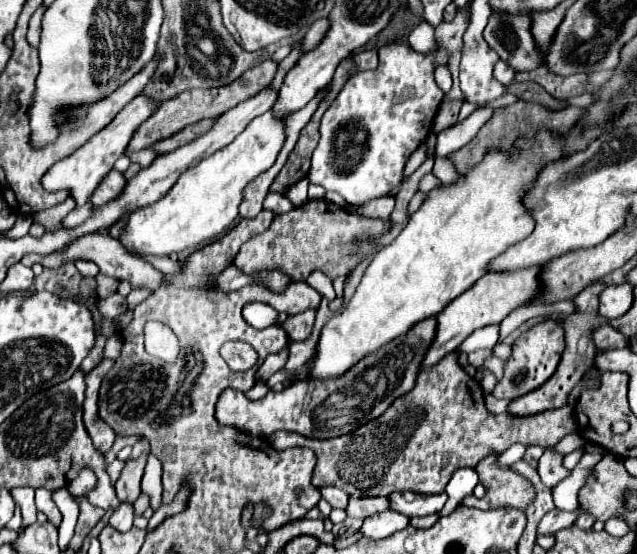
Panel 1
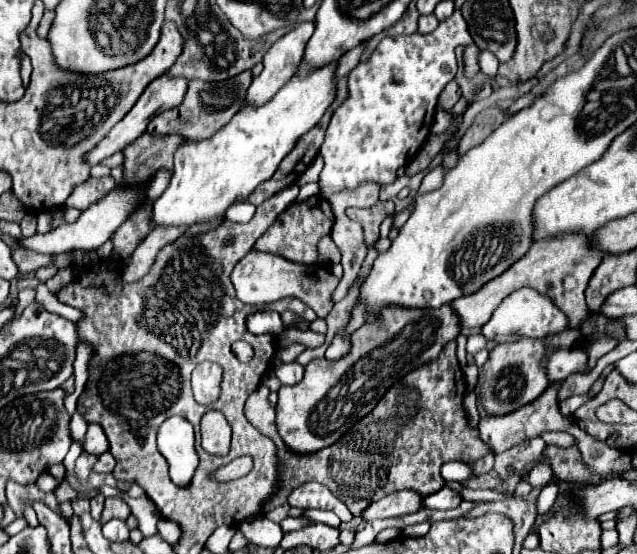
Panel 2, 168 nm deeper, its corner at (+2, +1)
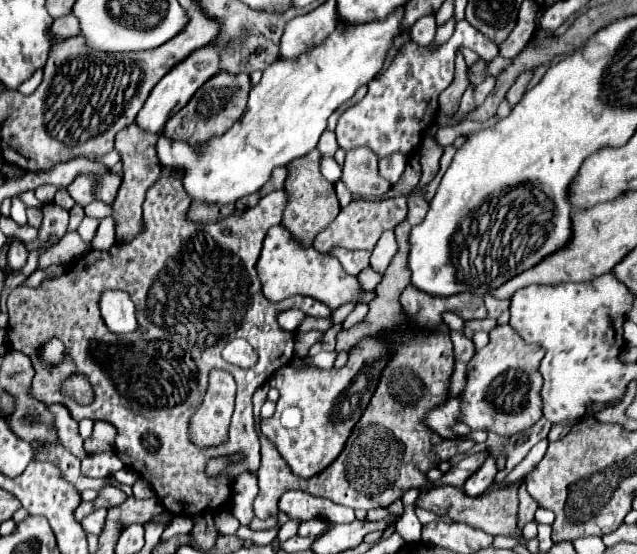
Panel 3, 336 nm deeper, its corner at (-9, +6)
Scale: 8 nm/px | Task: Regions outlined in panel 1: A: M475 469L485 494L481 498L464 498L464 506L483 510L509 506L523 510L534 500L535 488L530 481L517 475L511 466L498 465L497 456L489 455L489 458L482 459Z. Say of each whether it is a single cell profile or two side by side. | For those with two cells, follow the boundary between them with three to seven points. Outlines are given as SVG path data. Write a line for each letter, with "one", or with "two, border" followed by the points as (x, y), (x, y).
A: one

